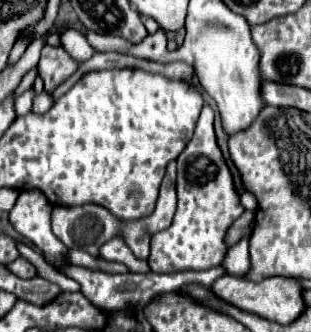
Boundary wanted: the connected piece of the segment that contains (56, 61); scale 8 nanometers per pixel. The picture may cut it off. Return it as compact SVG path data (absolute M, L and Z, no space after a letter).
M44 48L38 64L38 74L44 80L44 90L52 92L66 78L70 78L78 68L78 62L72 60L62 48Z

